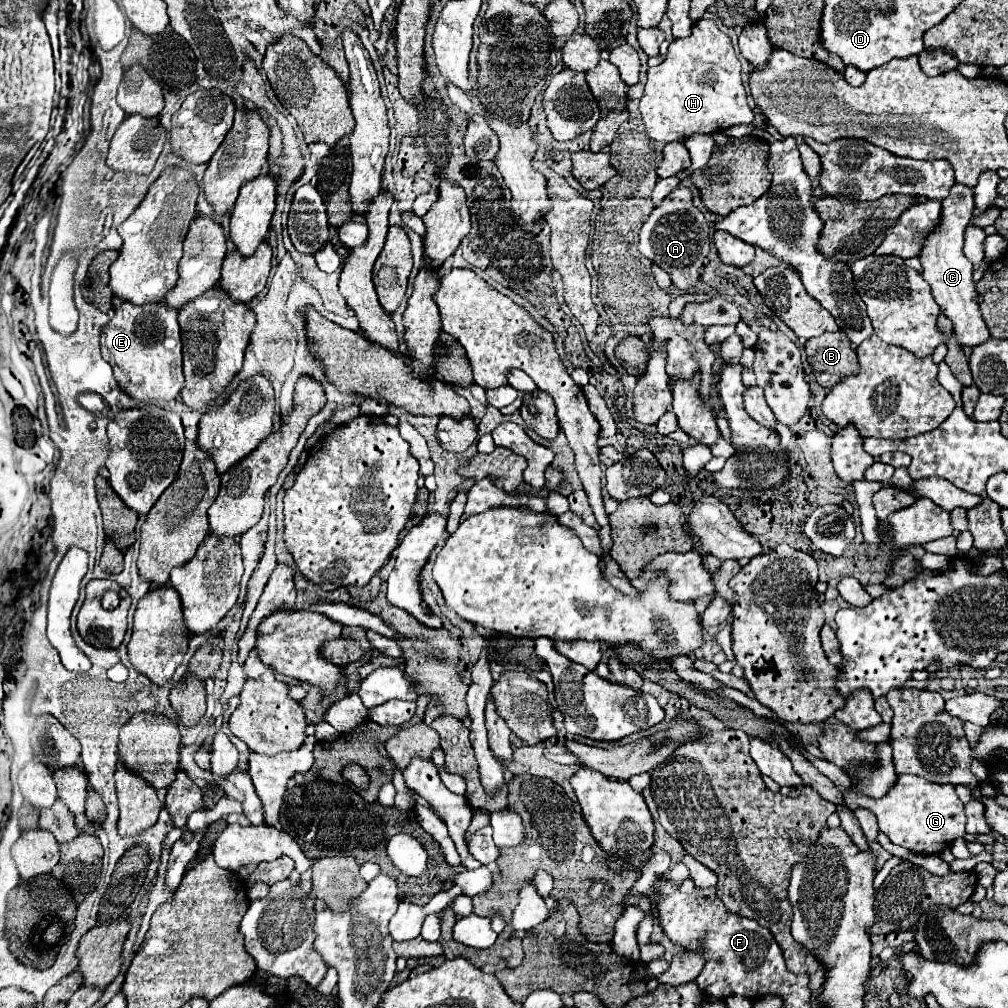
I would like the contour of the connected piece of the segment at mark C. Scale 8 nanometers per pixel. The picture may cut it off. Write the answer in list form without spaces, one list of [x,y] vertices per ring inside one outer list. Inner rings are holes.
[[[953,184],[949,196],[941,202],[941,222],[935,226],[935,232],[927,238],[927,244],[923,244],[923,252],[919,256],[923,264],[923,278],[931,284],[933,296],[937,304],[941,306],[941,312],[953,322],[953,332],[957,338],[957,344],[961,348],[975,348],[989,340],[987,324],[981,318],[981,310],[977,304],[977,290],[973,282],[973,264],[963,254],[963,228],[971,222],[975,214],[973,204],[973,188],[967,188],[963,184]]]

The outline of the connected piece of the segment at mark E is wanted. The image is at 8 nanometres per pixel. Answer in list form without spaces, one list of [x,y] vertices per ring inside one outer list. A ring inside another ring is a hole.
[[[121,302],[113,308],[111,320],[101,330],[101,356],[113,366],[115,380],[119,386],[139,402],[171,402],[179,396],[183,388],[183,354],[181,354],[181,334],[177,322],[177,308],[167,308],[161,304],[127,304]]]

